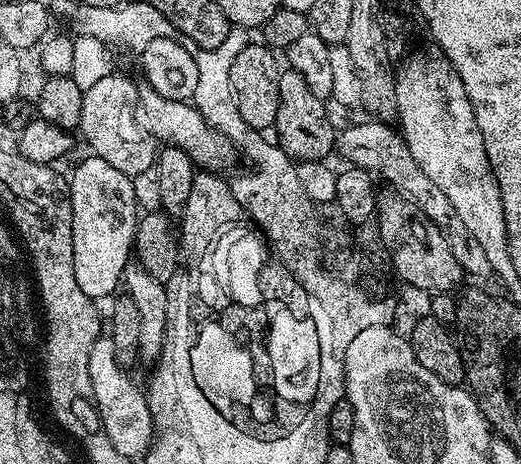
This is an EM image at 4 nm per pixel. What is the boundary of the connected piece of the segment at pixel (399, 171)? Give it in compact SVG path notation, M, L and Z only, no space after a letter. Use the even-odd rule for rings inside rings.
M379 119L367 120L360 122L359 125L350 125L343 133L341 130L337 134L337 152L339 154L342 152L350 160L347 162L351 166L371 171L379 169L394 184L391 186L402 192L412 203L416 203L416 207L420 211L424 211L424 215L428 215L428 219L432 219L432 223L436 223L436 227L440 227L444 239L448 239L448 247L452 247L452 255L456 255L456 263L460 263L463 274L489 274L491 267L488 263L488 255L484 255L484 247L480 247L480 243L476 243L472 231L468 231L468 227L464 227L464 222L461 221L460 215L456 215L456 207L452 207L448 195L444 195L444 191L440 191L440 187L436 187L436 183L432 183L432 179L428 179L428 175L424 175L424 171L420 171L420 163L416 163L416 159L412 159L412 151L408 151L408 143L402 137L401 132L391 124Z

